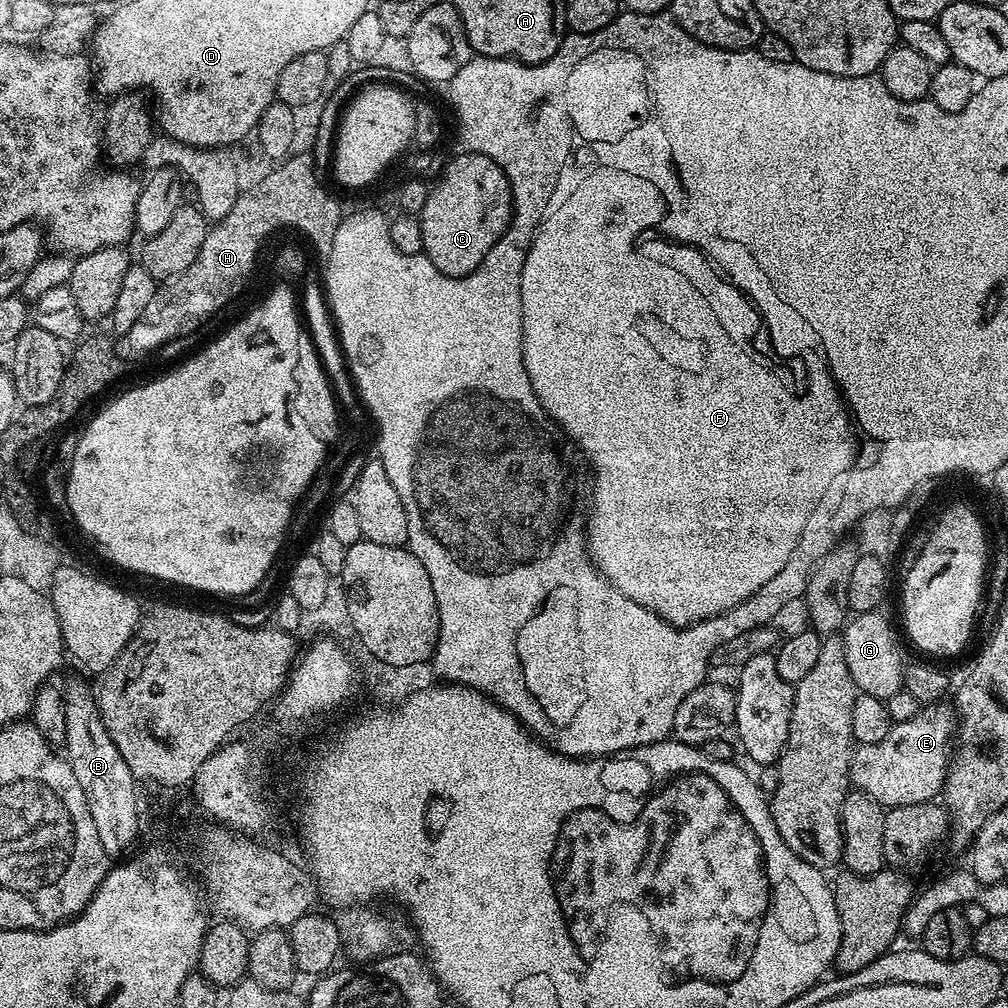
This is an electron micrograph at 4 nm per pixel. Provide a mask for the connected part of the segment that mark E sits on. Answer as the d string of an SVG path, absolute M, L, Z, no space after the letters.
M937 702L921 707L920 713L914 718L893 724L890 734L886 734L882 742L861 744L853 751L852 765L848 771L851 787L877 800L885 810L935 801L944 791L944 779L948 776L948 766L954 755L954 737L957 732L958 717L951 703Z

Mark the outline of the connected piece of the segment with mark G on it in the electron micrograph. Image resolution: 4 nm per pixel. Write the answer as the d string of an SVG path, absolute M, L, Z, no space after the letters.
M877 610L853 615L842 629L842 639L846 650L846 666L850 666L850 678L854 678L857 689L863 695L887 702L890 694L904 687L906 657L900 653L900 644L896 641L891 622L882 613Z

